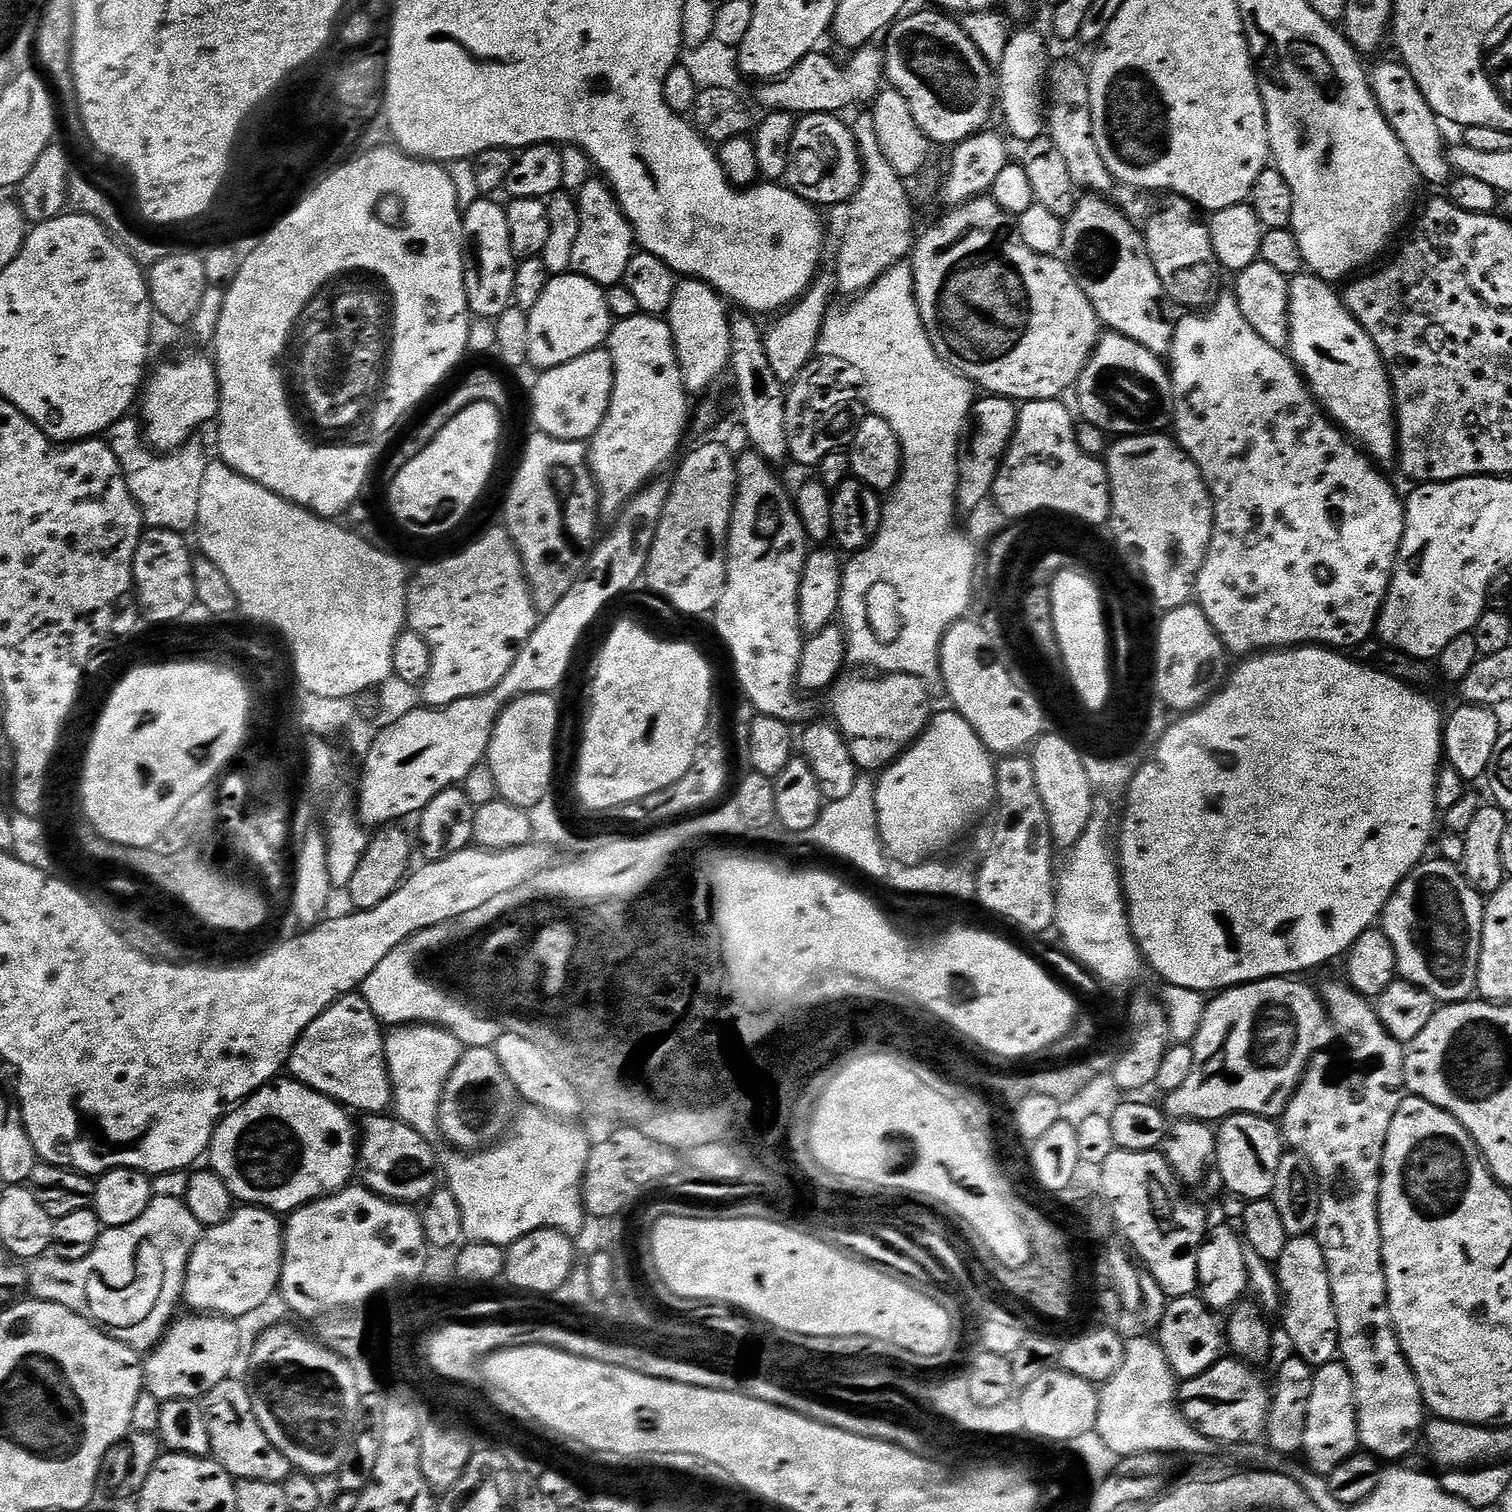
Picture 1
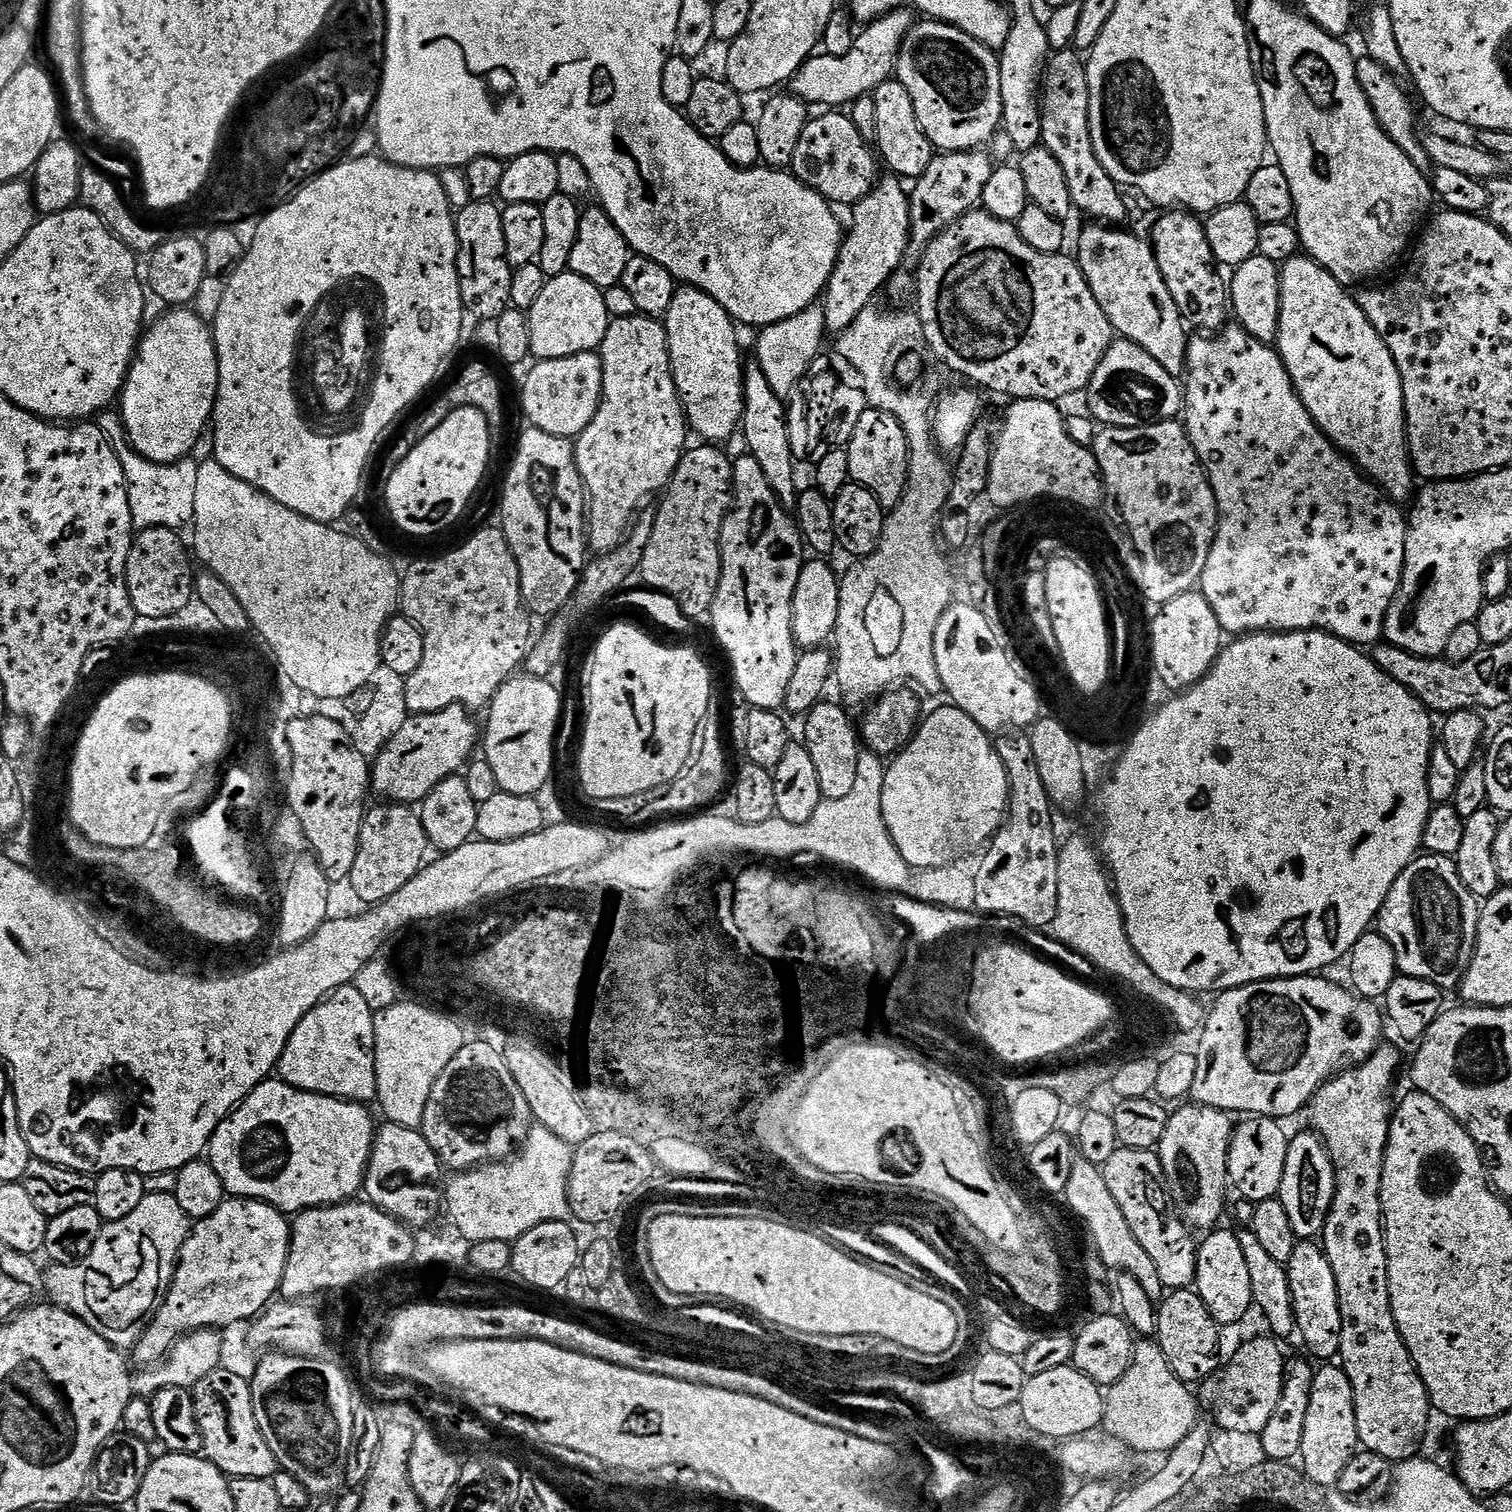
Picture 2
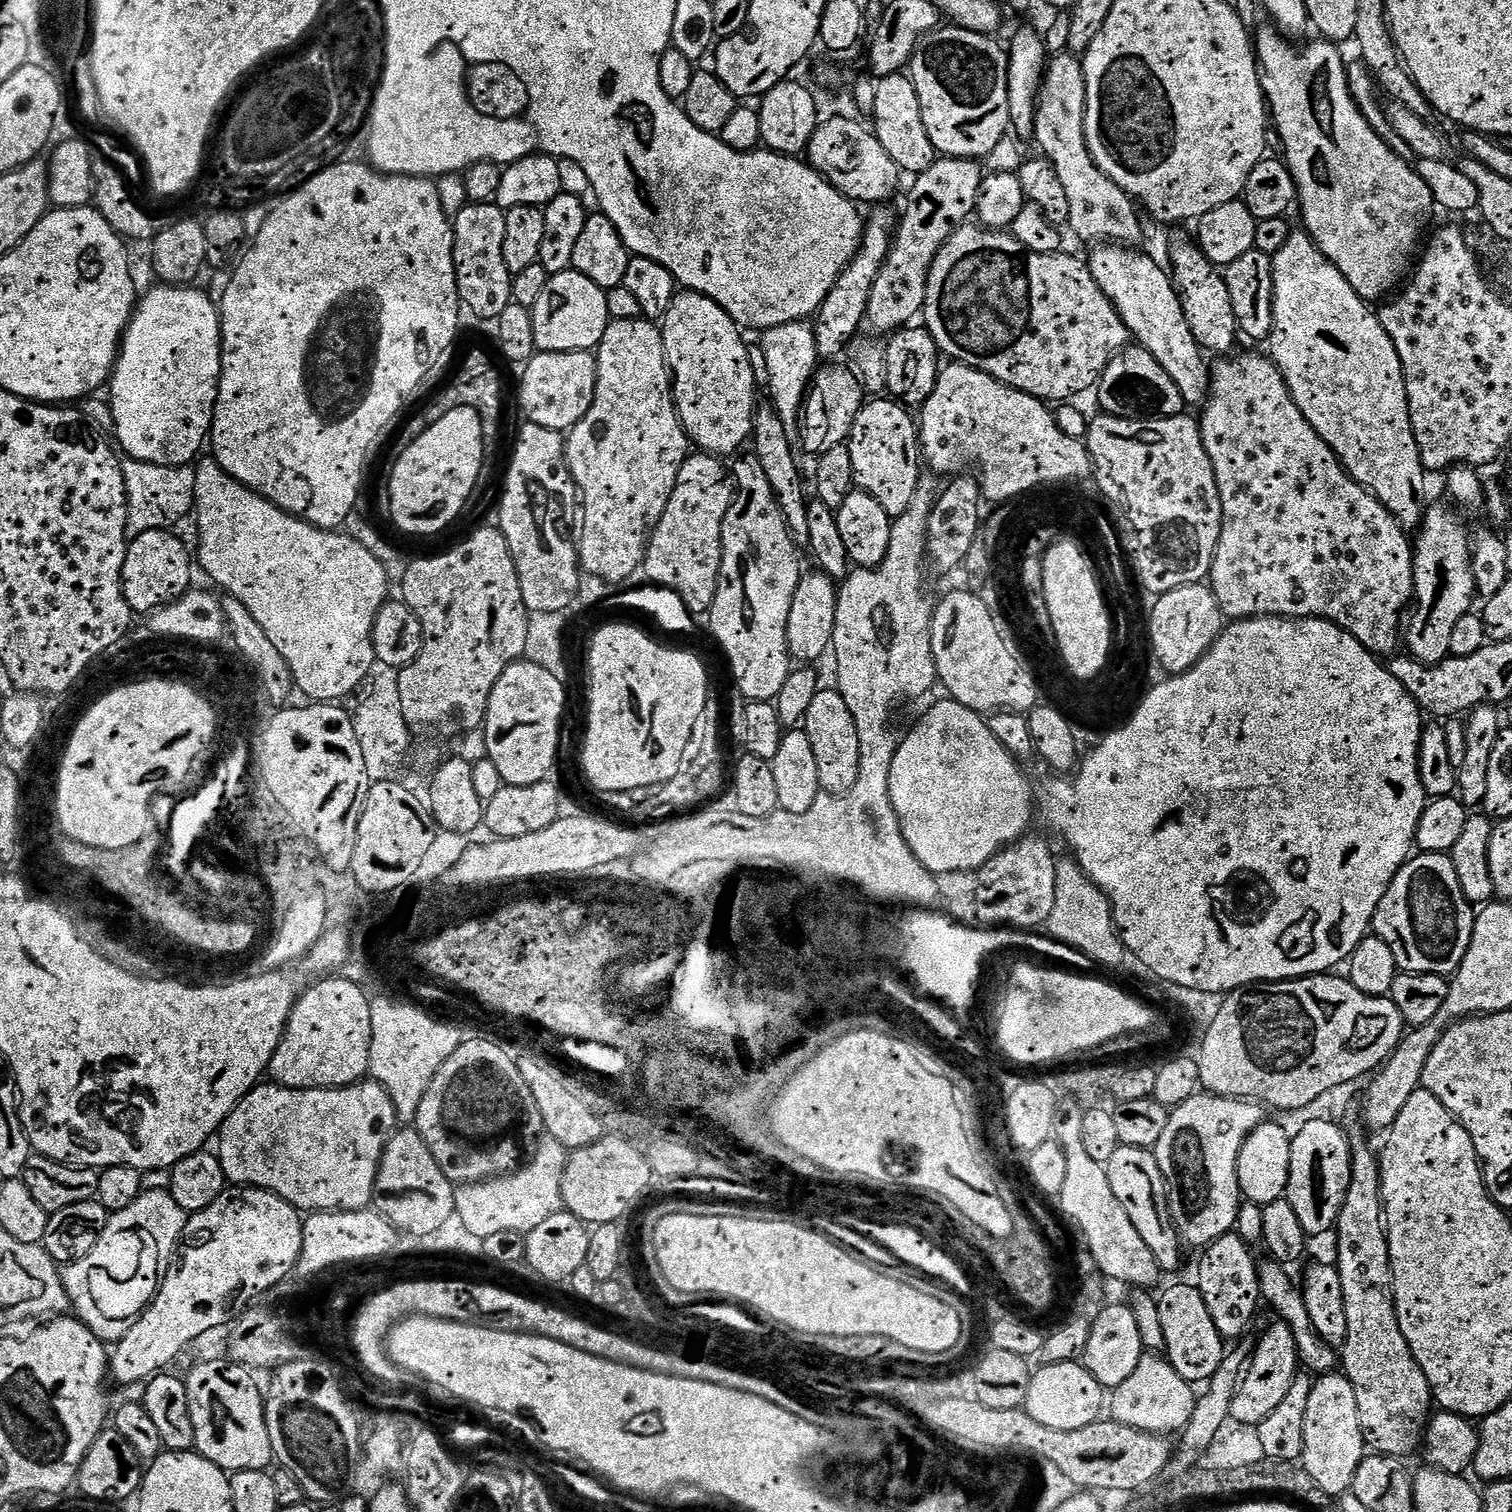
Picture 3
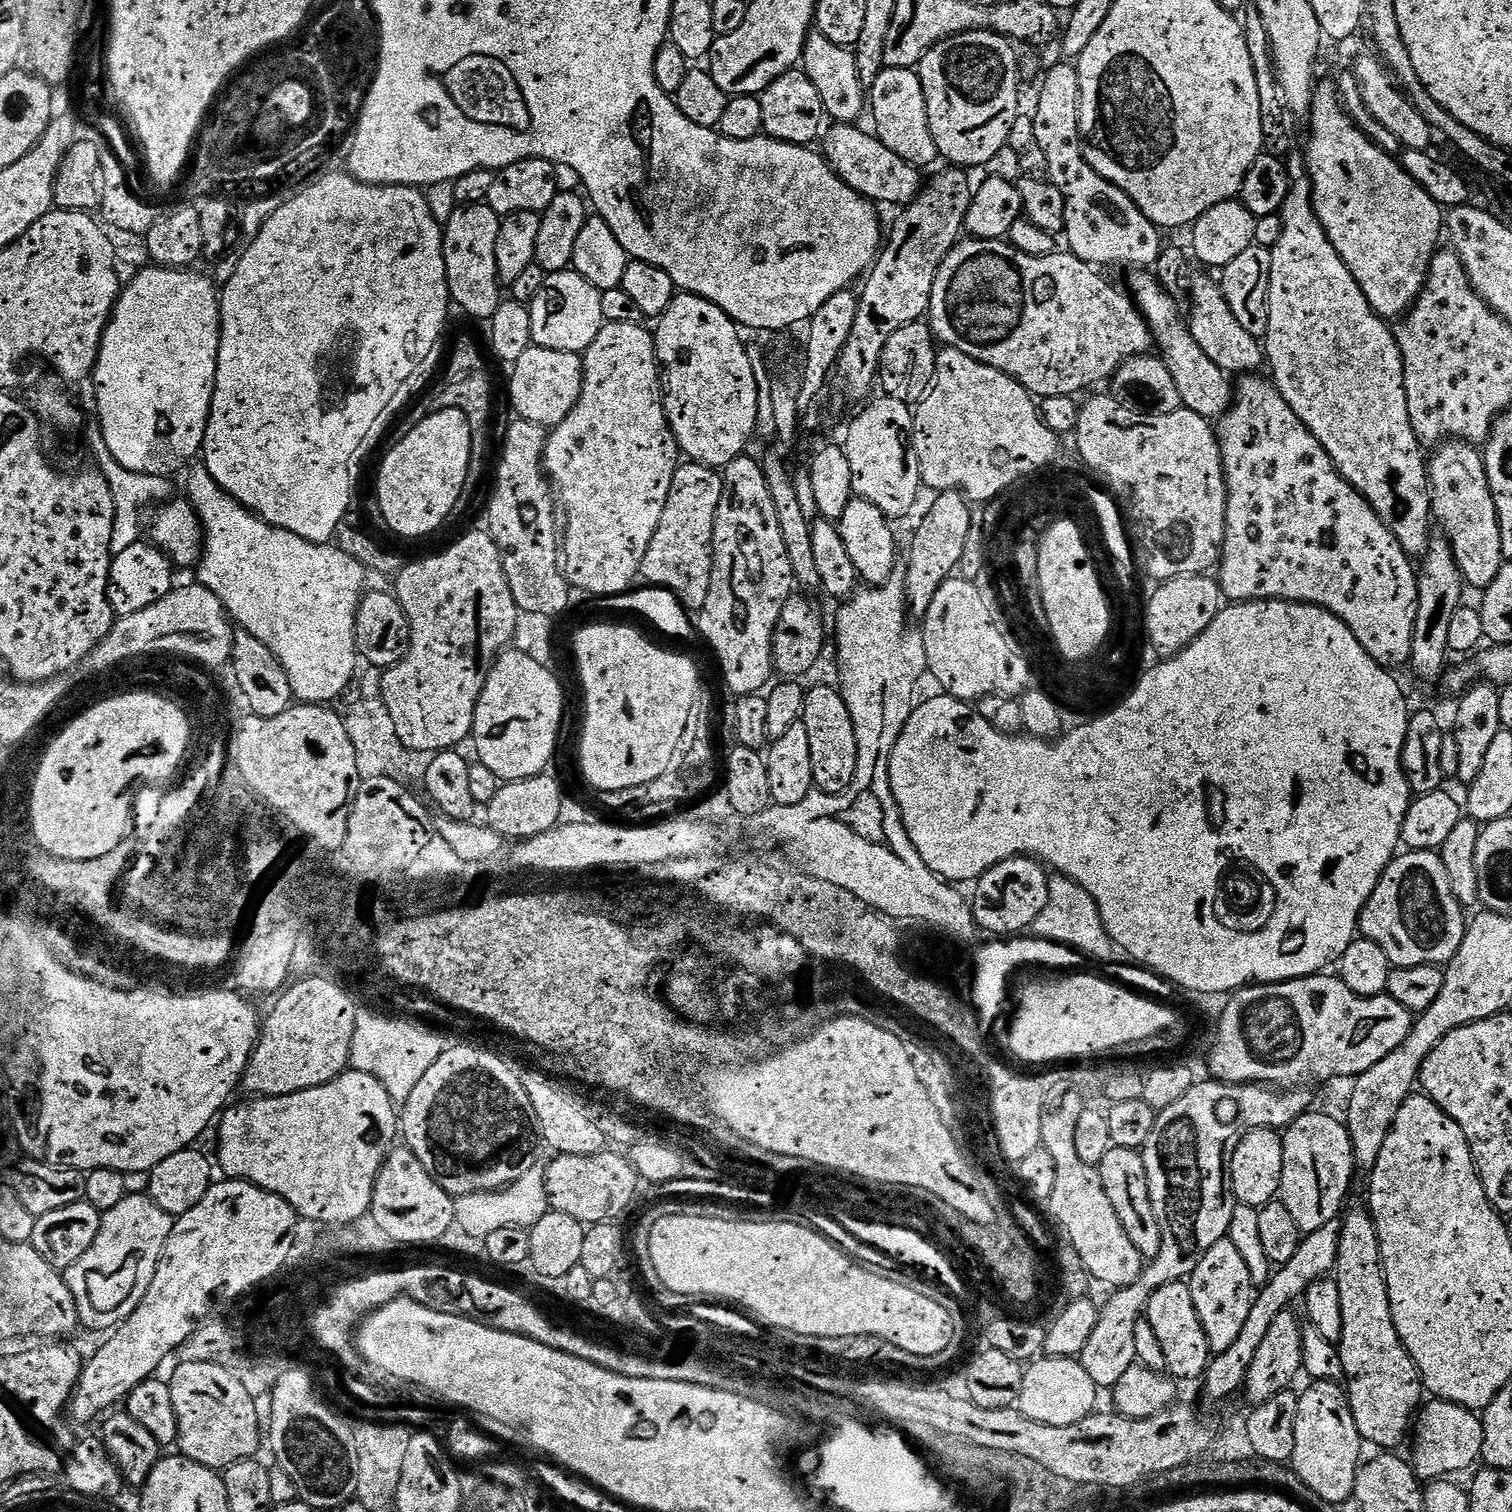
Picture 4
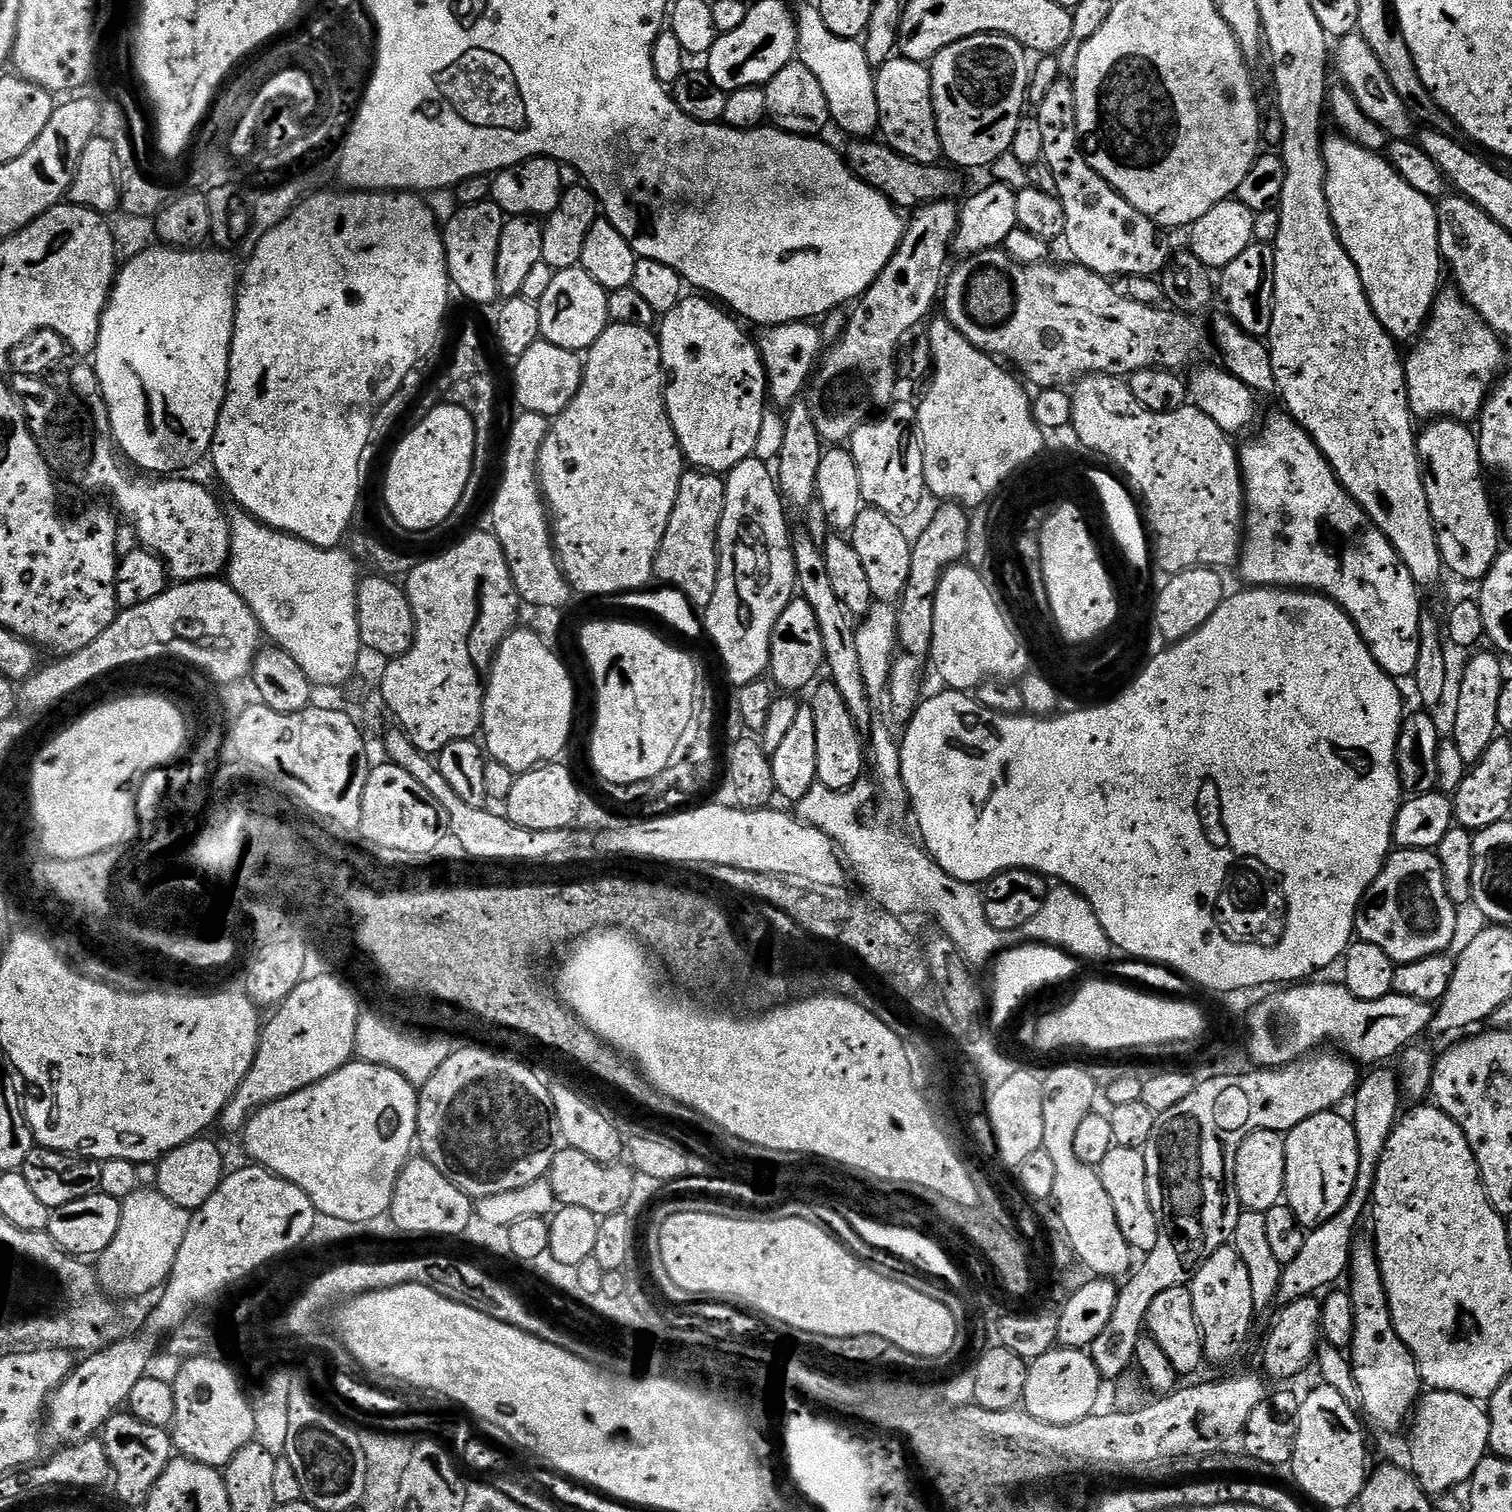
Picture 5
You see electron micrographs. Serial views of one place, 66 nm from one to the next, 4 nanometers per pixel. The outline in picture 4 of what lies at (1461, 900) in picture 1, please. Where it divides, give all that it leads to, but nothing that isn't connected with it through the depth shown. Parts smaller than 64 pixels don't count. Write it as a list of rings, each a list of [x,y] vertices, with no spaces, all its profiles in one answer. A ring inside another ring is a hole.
[[[1411,850],[1403,854],[1397,855],[1389,862],[1374,894],[1370,894],[1360,915],[1359,935],[1382,946],[1382,950],[1386,950],[1386,958],[1395,967],[1409,968],[1427,964],[1446,966],[1452,961],[1454,954],[1458,954],[1458,946],[1462,946],[1466,927],[1465,909],[1460,907],[1458,898],[1454,898],[1454,890],[1450,890],[1450,874],[1446,874],[1444,860],[1439,854],[1435,851]]]

